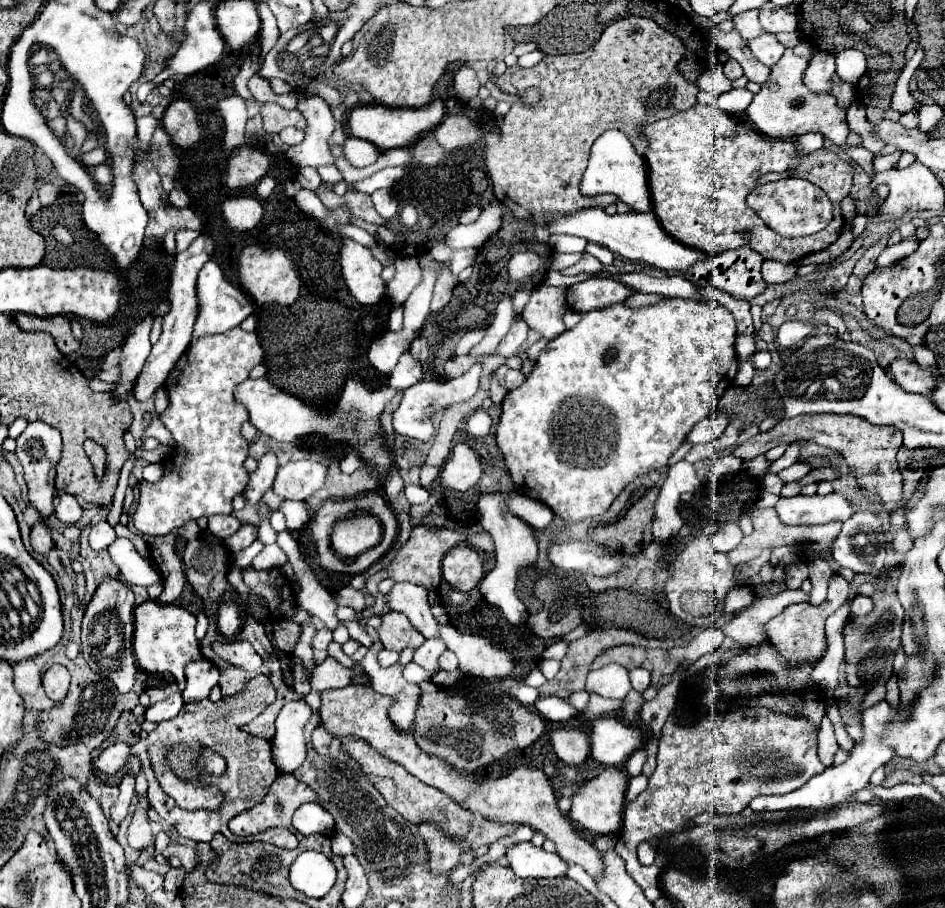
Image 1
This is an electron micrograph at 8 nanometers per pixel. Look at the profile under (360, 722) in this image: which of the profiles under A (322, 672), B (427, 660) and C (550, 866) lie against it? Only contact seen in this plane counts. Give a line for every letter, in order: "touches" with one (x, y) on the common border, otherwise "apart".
A: touches (334, 688)
B: apart
C: touches (561, 858)

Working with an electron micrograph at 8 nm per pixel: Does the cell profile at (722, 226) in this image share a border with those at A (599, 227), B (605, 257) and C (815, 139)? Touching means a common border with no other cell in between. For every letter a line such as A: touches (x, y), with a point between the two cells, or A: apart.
A: touches (677, 239)
B: apart
C: touches (803, 156)

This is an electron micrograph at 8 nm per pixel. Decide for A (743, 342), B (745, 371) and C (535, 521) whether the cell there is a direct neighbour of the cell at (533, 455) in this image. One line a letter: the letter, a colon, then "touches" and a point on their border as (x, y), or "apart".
A: touches (734, 347)
B: touches (736, 373)
C: touches (536, 499)

